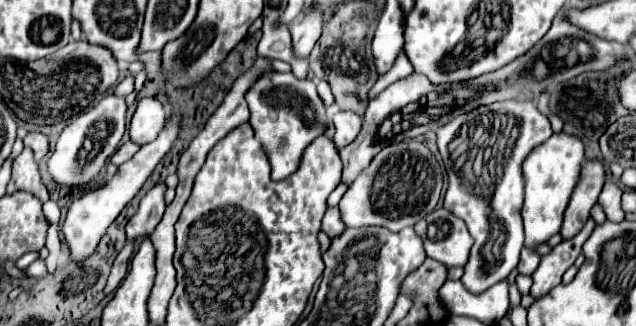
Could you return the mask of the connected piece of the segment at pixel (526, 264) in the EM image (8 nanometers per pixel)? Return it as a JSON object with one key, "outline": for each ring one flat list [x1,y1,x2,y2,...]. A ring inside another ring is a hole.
{"outline":[[523,247,523,251,521,251,521,261,519,261,519,265,517,265,519,273,531,275,531,273,537,269,537,265,539,265,539,255,537,255,533,249]]}

